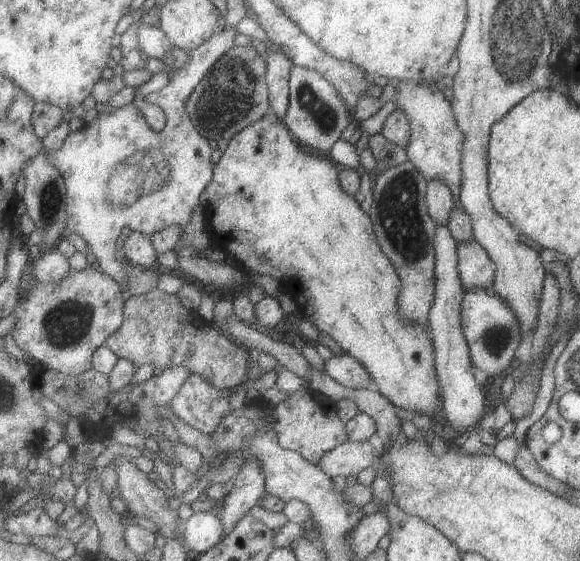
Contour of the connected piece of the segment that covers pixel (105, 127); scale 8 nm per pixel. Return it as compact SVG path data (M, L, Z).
M234 25L218 31L208 42L190 51L189 63L184 68L175 70L164 88L144 97L147 102L164 110L166 123L161 131L152 130L146 116L131 102L111 114L98 114L94 121L84 124L77 131L72 131L60 150L49 154L49 160L65 178L69 192L67 233L74 232L85 239L91 253L97 258L97 267L121 284L126 298L132 297L129 292L130 275L127 273L127 266L118 264L118 261L112 258L114 242L118 240L120 230L128 226L132 231L142 231L151 236L174 225L188 228L196 206L204 205L206 190L215 175L212 146L209 140L198 132L197 126L190 118L187 104L194 89L214 64L234 48L236 36L238 30Z

